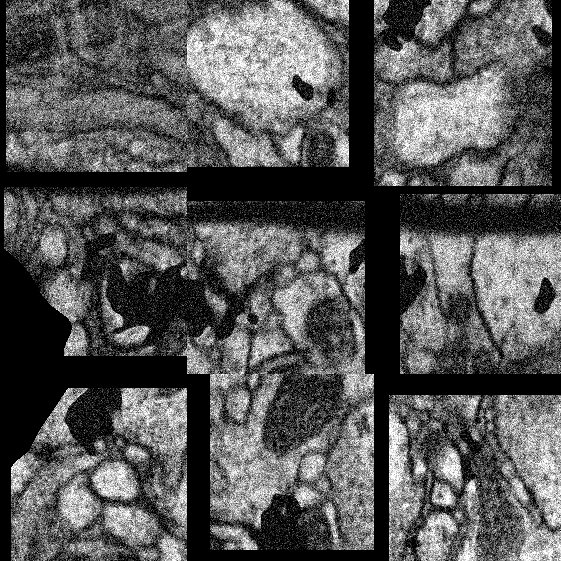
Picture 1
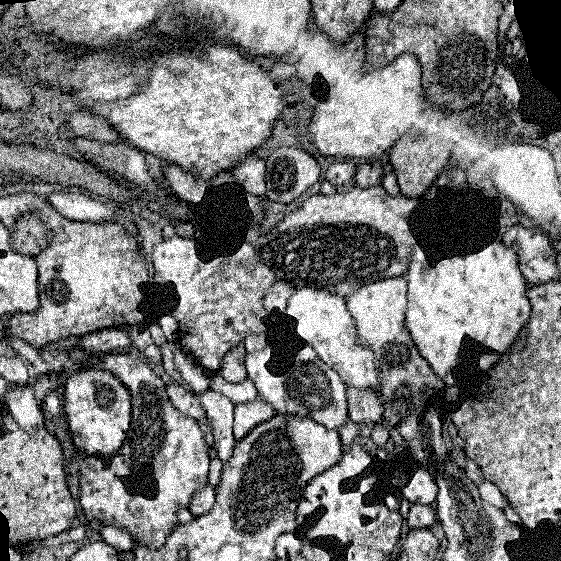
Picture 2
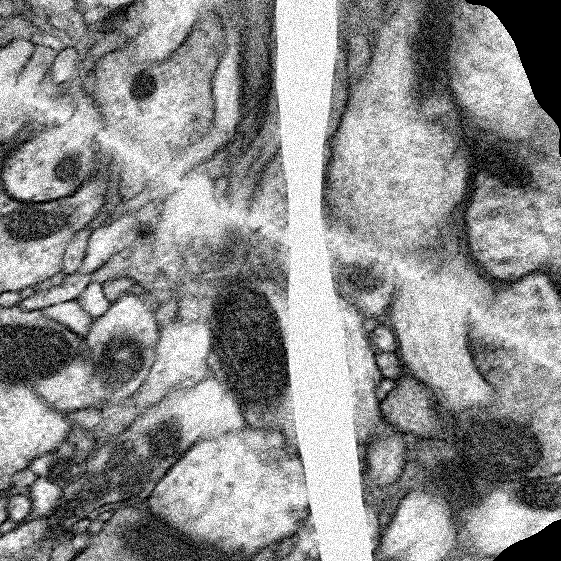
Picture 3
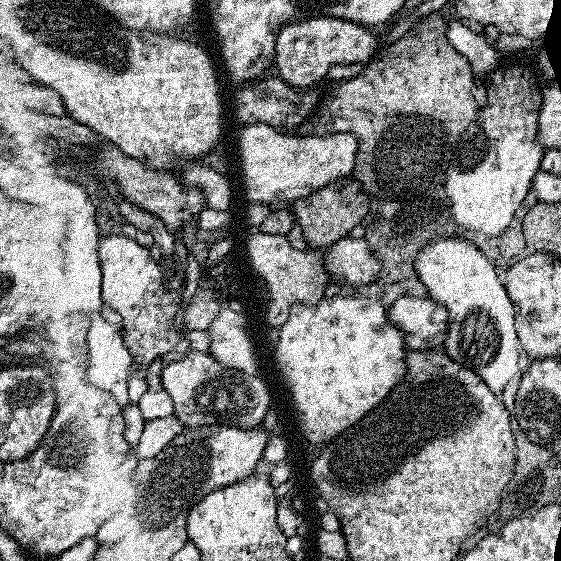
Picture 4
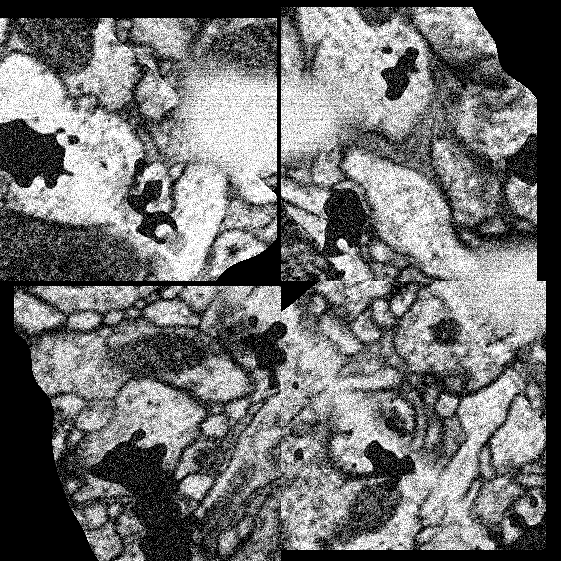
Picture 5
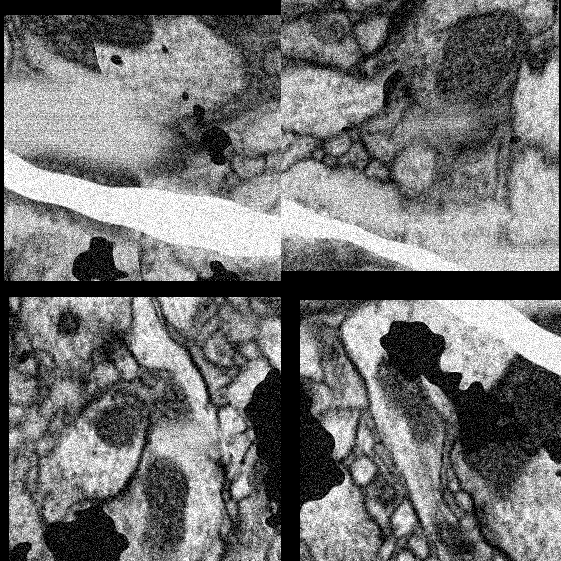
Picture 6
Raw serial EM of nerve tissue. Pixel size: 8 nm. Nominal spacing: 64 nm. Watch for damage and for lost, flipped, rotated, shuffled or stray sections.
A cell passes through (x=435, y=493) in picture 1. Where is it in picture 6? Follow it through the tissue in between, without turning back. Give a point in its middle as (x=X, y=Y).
(x=419, y=545)

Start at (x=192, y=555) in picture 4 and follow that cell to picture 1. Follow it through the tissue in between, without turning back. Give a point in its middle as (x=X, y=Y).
(x=312, y=465)

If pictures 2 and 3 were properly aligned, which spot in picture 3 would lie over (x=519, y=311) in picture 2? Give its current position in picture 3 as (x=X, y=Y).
(x=239, y=551)

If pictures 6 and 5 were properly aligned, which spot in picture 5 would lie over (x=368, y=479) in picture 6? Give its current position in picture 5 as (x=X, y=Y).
(x=210, y=433)

